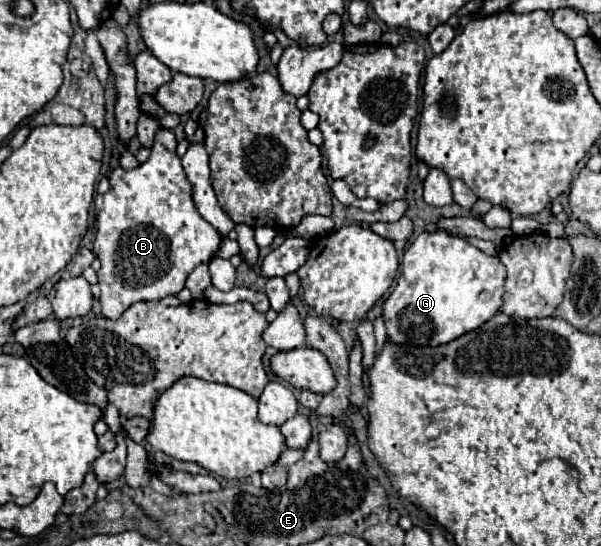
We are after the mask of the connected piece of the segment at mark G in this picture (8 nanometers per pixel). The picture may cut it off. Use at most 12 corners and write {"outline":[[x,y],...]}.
{"outline":[[419,234],[383,304],[389,342],[441,346],[501,310],[505,266]]}

